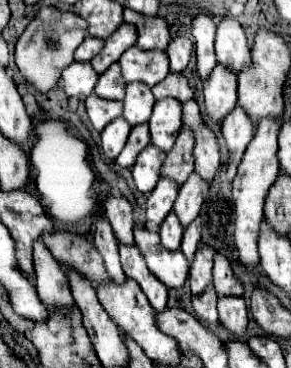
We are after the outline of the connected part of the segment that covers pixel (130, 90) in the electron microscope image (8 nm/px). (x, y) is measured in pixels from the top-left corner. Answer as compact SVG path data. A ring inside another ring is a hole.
M129 83L125 87L125 99L123 99L123 117L125 121L135 127L141 123L147 123L153 109L153 93L147 85L141 83Z

